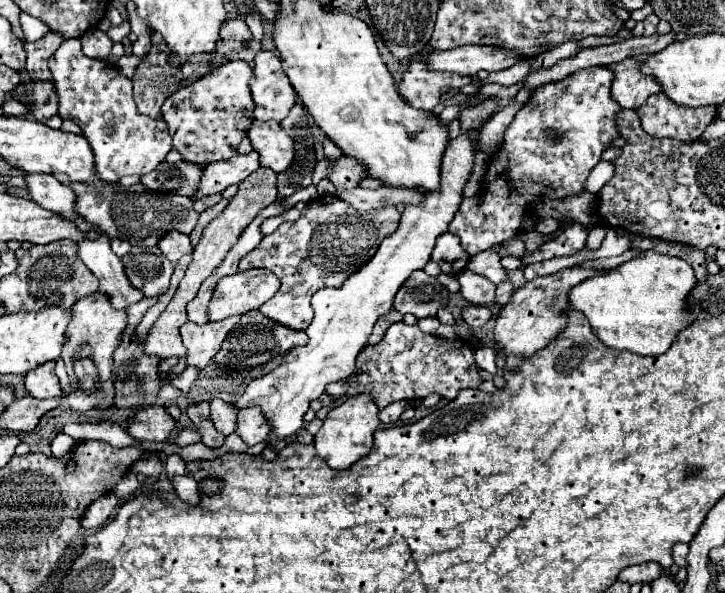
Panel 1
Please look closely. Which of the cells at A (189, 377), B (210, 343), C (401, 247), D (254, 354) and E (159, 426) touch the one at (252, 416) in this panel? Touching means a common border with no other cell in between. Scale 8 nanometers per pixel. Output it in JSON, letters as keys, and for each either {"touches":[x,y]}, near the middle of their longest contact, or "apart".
{"A":"apart","B":"apart","C":{"touches":[261,412]},"D":"apart","E":"apart"}

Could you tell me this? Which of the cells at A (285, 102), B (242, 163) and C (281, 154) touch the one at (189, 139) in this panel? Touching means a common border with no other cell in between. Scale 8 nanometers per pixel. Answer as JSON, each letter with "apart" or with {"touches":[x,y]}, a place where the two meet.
{"A":{"touches":[251,93]},"B":{"touches":[222,160]},"C":{"touches":[249,127]}}

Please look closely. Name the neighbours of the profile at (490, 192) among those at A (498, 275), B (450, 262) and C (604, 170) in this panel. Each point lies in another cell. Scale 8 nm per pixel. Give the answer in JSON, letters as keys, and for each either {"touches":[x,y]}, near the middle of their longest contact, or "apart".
{"A":{"touches":[482,250]},"B":{"touches":[459,241]},"C":{"touches":[588,174]}}

